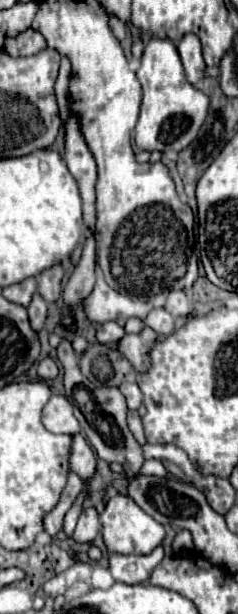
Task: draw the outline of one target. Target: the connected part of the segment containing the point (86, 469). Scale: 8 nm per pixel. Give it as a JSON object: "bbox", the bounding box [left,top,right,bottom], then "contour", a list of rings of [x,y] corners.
{"bbox":[69,433,95,479],"contour":[[[81,433],[73,435],[69,463],[71,463],[71,471],[75,471],[85,479],[91,479],[95,473],[95,453]]]}

